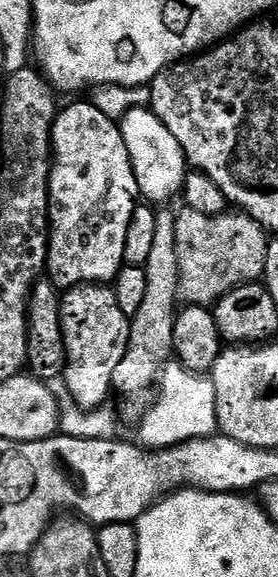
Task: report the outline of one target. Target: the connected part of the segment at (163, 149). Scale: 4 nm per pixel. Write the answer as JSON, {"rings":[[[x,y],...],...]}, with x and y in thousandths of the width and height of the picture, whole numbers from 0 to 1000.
{"rings":[[[529,185],[468,189],[424,211],[424,220],[457,274],[471,279],[471,302],[486,305],[496,340],[543,352],[601,348],[626,334],[633,340],[658,326],[665,274],[608,220],[594,220]]]}

